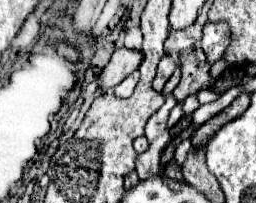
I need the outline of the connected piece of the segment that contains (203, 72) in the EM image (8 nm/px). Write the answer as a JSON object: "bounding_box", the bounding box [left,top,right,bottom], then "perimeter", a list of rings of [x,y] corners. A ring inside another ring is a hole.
{"bounding_box":[173,47,213,101],"perimeter":[[[195,47],[189,55],[183,55],[179,59],[179,65],[181,65],[183,75],[181,75],[179,85],[173,89],[173,97],[177,101],[183,101],[185,97],[195,95],[197,91],[213,85],[213,77],[209,75],[211,65],[199,47]]]}

